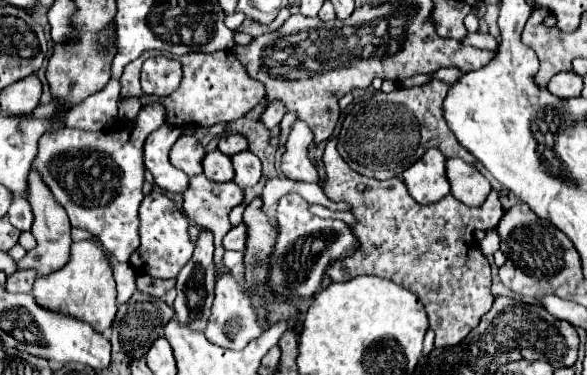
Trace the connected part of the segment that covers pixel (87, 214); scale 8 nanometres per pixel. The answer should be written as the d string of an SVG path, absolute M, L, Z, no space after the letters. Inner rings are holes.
M148 103L140 109L134 121L124 121L118 127L102 131L82 131L82 129L60 129L54 133L44 133L38 143L38 155L32 161L32 171L36 171L42 181L52 191L54 199L66 209L72 227L80 227L96 235L96 239L106 247L118 262L128 262L138 248L138 205L144 199L144 139L154 129L162 127L166 121L166 109L162 103Z

